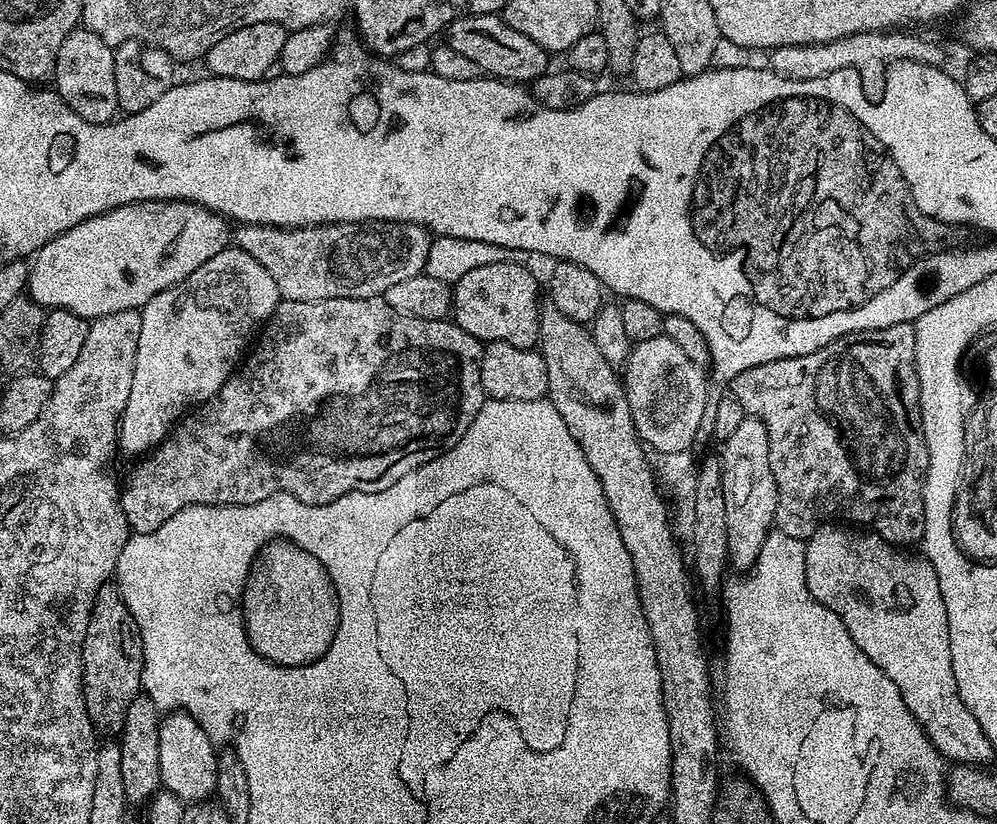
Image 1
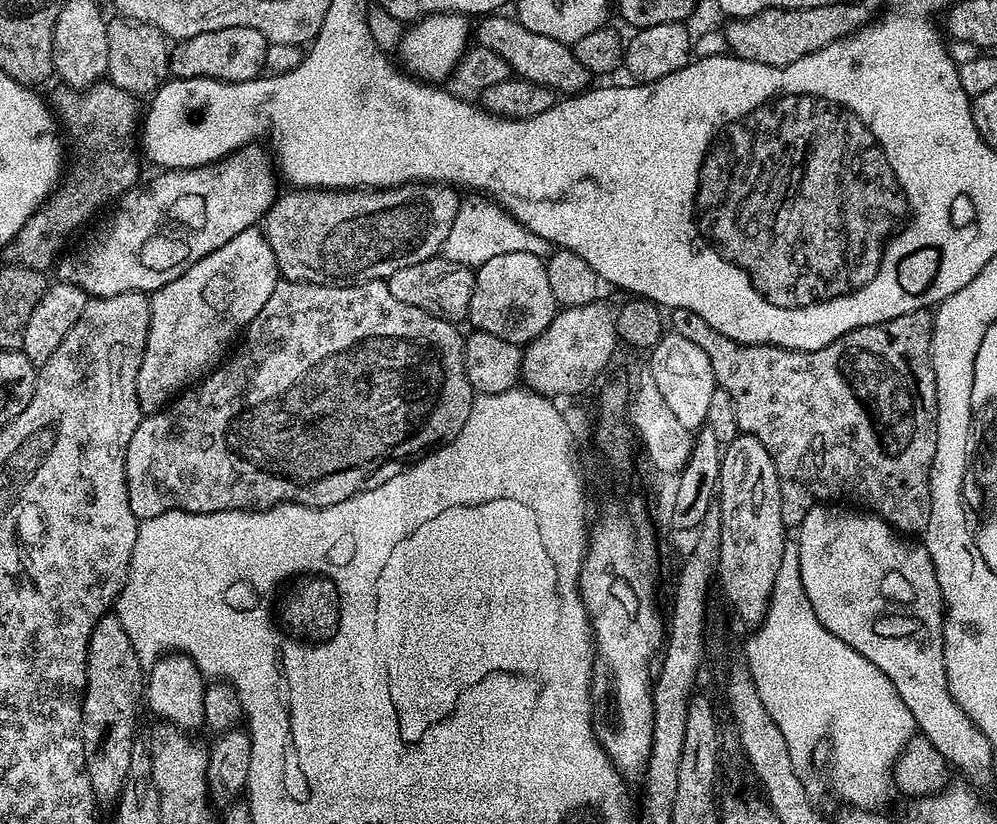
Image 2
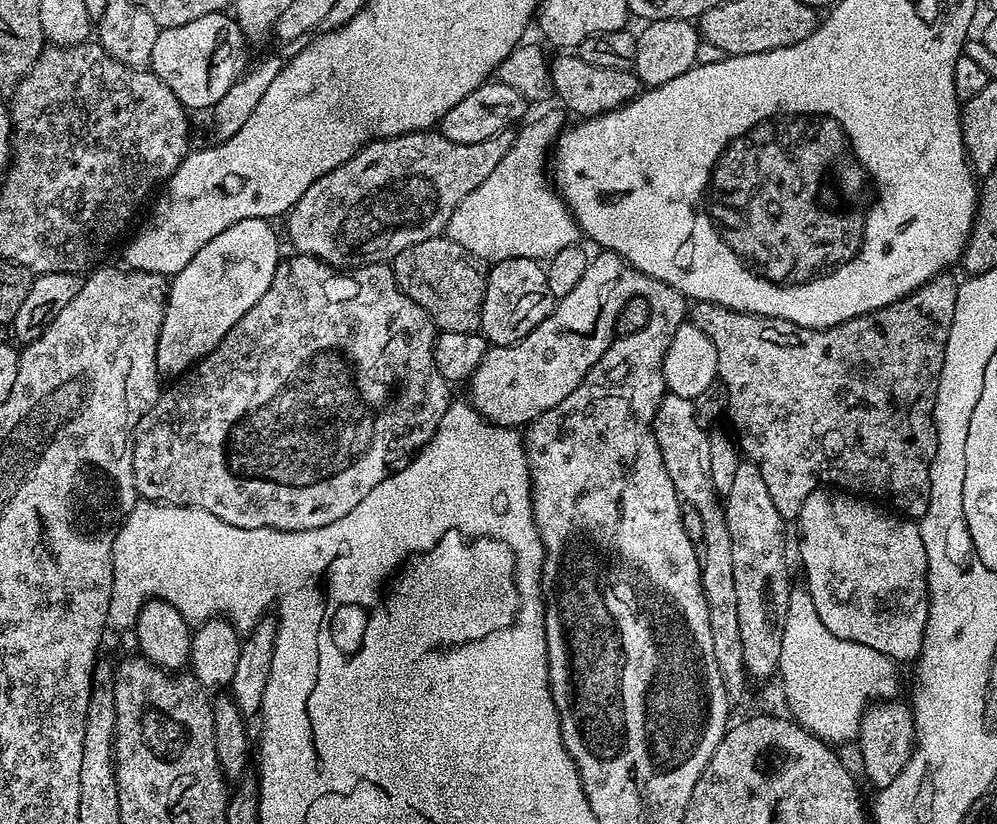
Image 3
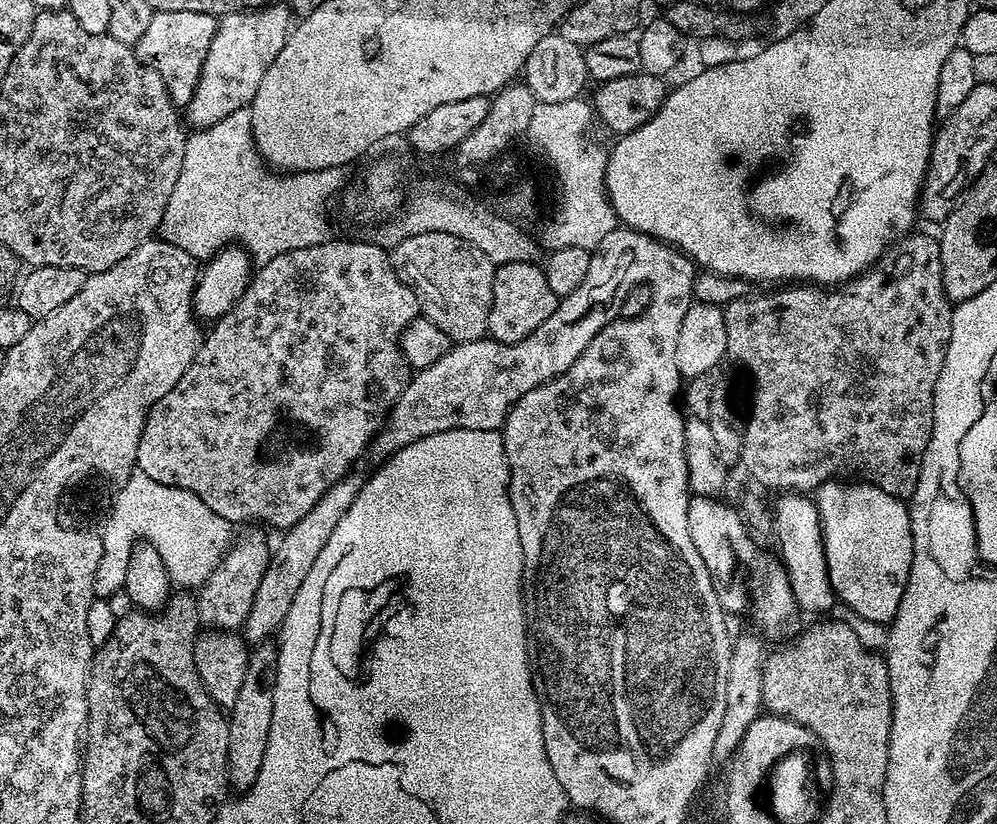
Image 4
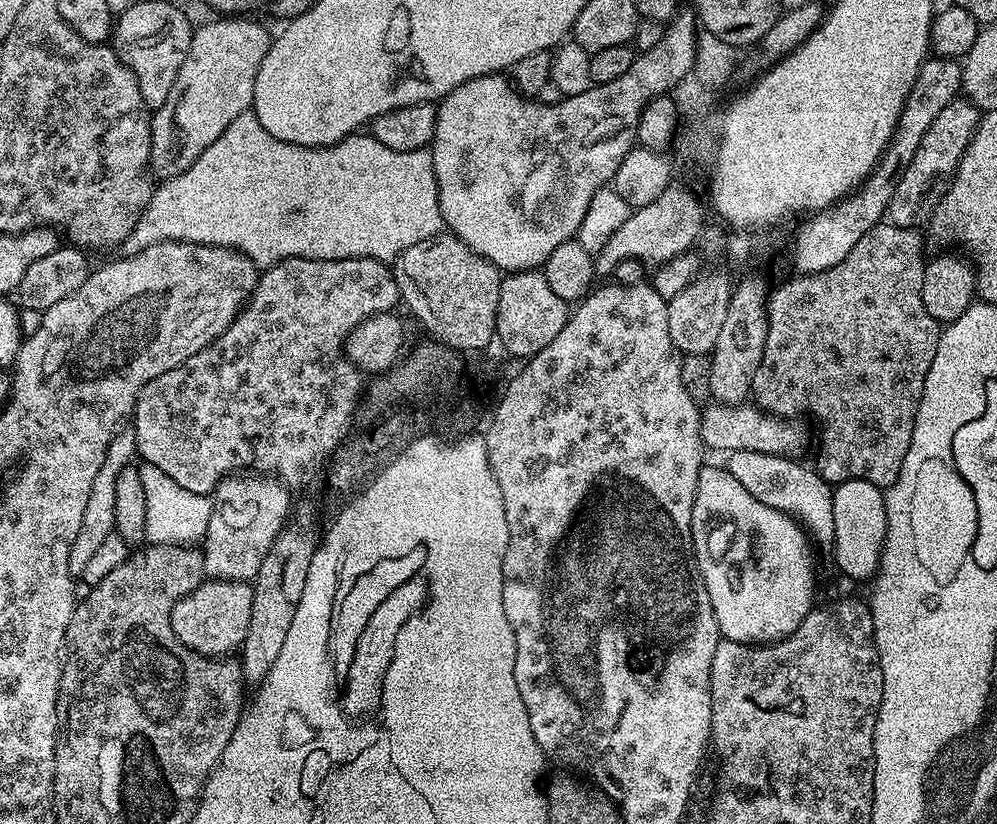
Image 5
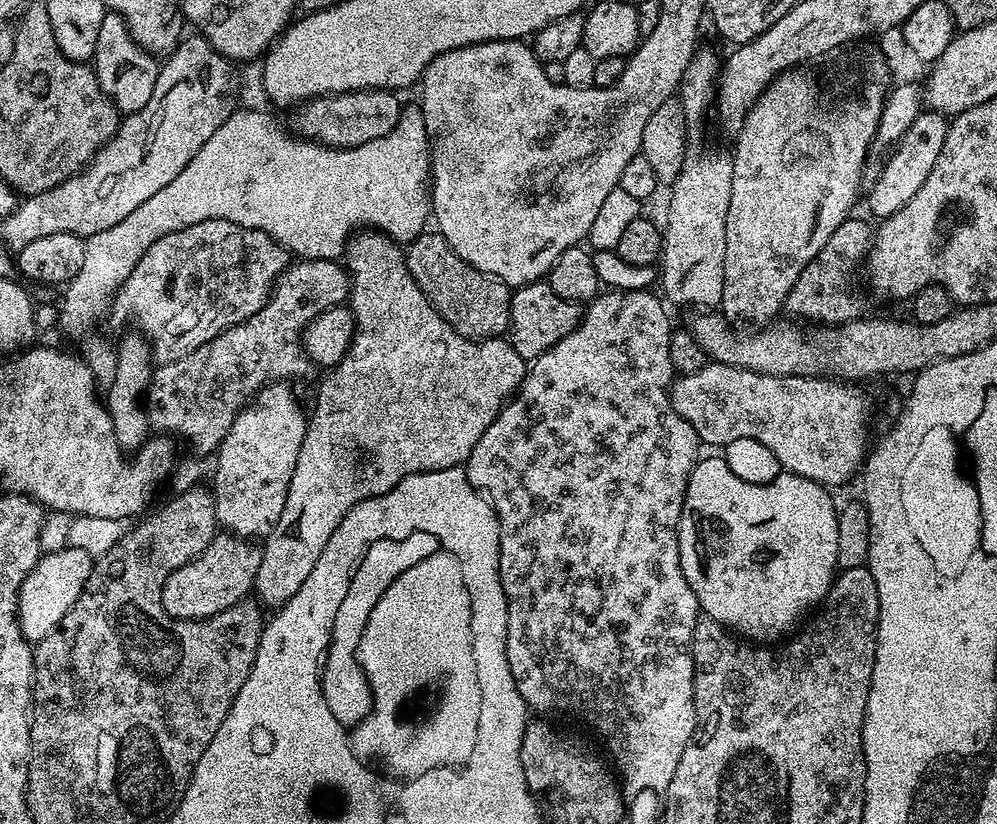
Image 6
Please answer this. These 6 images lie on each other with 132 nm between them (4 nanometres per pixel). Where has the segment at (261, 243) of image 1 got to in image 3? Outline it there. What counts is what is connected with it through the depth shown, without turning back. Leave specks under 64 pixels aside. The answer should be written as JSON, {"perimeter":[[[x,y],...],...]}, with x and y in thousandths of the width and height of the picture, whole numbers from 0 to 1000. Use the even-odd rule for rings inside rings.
{"perimeter":[[[437,158],[408,160],[406,165],[378,167],[366,175],[360,184],[356,184],[347,197],[343,197],[343,201],[331,206],[331,211],[316,218],[311,226],[311,231],[307,231],[307,235],[303,235],[303,240],[299,240],[296,250],[287,258],[289,291],[297,300],[294,302],[300,309],[314,311],[316,316],[322,316],[323,319],[342,328],[356,328],[362,325],[364,320],[391,318],[399,308],[403,308],[403,303],[414,301],[419,299],[419,294],[427,294],[431,289],[442,285],[448,278],[451,269],[451,260],[455,260],[459,245],[463,245],[463,240],[467,240],[467,235],[471,235],[471,231],[479,231],[479,226],[483,226],[483,221],[487,221],[487,215],[495,208],[495,201],[499,201],[499,197],[504,197],[504,192],[508,192],[508,182],[514,180],[516,171],[518,171],[518,160],[514,158],[507,158],[495,163],[495,167],[491,167],[487,172],[471,172],[470,175],[451,172]]]}

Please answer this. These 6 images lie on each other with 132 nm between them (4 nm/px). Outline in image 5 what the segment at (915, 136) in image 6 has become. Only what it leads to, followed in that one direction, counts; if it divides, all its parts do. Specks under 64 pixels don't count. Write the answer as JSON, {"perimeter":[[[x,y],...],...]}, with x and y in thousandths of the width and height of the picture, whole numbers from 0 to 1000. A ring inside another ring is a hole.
{"perimeter":[[[960,119],[933,148],[933,158],[925,163],[925,172],[921,172],[921,182],[917,182],[917,192],[907,204],[907,210],[899,220],[899,229],[893,240],[889,257],[894,271],[903,277],[914,277],[923,262],[923,251],[927,242],[935,233],[939,217],[950,220],[958,210],[959,203],[963,200],[965,187],[969,177],[973,177],[975,164],[979,161],[979,154],[983,152],[984,132],[980,131],[970,119]]]}

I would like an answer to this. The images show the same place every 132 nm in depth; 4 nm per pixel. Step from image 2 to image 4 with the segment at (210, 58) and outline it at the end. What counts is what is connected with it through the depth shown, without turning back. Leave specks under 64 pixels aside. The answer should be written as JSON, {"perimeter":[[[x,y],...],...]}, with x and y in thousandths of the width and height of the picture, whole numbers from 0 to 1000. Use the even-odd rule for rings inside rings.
{"perimeter":[[[195,12],[153,13],[150,29],[143,38],[142,46],[138,46],[134,56],[136,69],[146,80],[158,85],[158,95],[162,95],[174,126],[187,129],[195,114],[218,28],[218,21],[195,17]]]}

